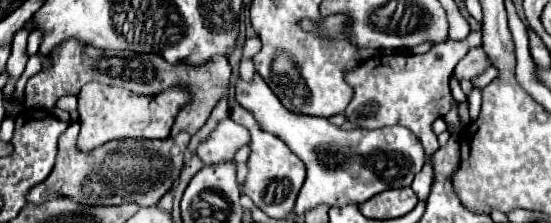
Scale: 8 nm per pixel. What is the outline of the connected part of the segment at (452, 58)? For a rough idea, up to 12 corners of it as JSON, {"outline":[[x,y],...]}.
{"outline":[[481,32],[427,54],[377,54],[345,72],[343,116],[359,128],[405,126],[425,154],[431,124],[467,104],[449,78]]}

